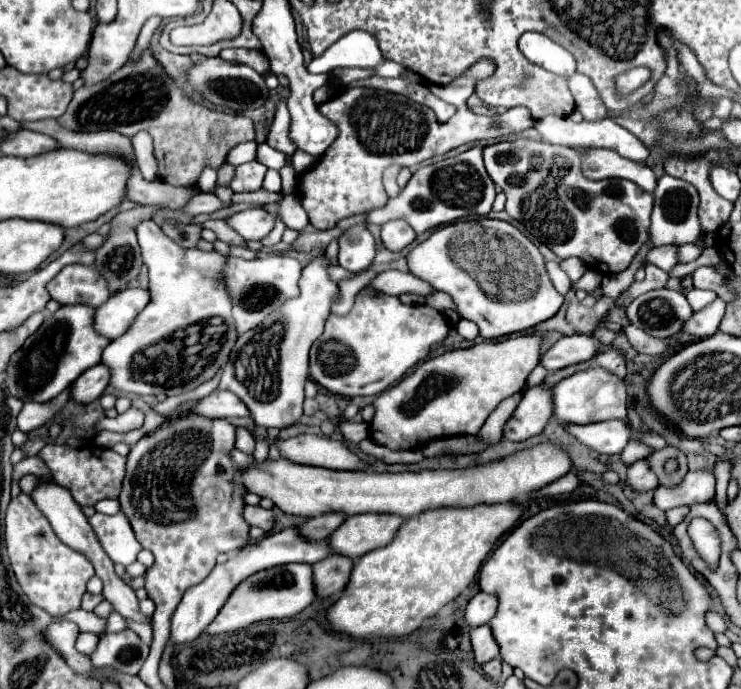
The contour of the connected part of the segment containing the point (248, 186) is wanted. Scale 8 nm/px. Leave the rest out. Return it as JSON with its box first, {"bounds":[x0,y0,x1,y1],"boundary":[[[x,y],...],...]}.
{"bounds":[231,162,267,192],"boundary":[[[247,162],[235,168],[235,176],[231,180],[231,190],[233,192],[253,192],[259,190],[263,184],[267,168],[259,162]]]}

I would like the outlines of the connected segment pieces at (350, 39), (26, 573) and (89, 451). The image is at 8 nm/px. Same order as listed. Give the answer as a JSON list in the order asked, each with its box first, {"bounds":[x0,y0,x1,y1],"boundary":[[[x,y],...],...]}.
[{"bounds":[307,30,405,78],"boundary":[[[363,30],[339,38],[321,56],[313,58],[307,70],[313,74],[331,72],[343,66],[341,62],[345,62],[345,68],[369,68],[381,78],[401,78],[401,74],[405,72],[405,68],[401,68],[399,64],[385,60],[375,38],[365,34]]]},{"bounds":[5,494,95,616],"boundary":[[[19,494],[11,500],[5,516],[5,542],[11,558],[13,572],[23,588],[23,592],[51,616],[65,616],[71,610],[79,608],[81,596],[89,578],[95,576],[95,570],[83,554],[71,550],[53,534],[49,522],[39,514],[37,506],[27,494]]]},{"bounds":[37,444,127,506],"boundary":[[[47,444],[45,448],[41,448],[41,452],[37,456],[47,464],[53,480],[68,488],[81,506],[95,506],[99,500],[117,498],[121,492],[127,460],[123,456],[119,456],[117,452],[113,452],[111,448],[103,450],[99,446],[87,444],[79,450],[67,450],[67,446]]]}]

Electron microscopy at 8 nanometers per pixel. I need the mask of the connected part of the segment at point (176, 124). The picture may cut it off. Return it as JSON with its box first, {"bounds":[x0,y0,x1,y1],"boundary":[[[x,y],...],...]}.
{"bounds":[57,50,253,186],"boundary":[[[149,50],[143,52],[139,62],[125,64],[109,78],[75,90],[67,112],[57,122],[73,132],[115,130],[115,124],[123,136],[135,136],[139,130],[147,130],[153,139],[159,176],[171,186],[195,184],[205,164],[221,164],[233,146],[253,140],[253,122],[249,118],[213,112],[189,102]]]}

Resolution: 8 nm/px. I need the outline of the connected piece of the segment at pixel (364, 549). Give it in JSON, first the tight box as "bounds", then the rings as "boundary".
{"bounds":[329,514,403,560],"boundary":[[[391,514],[347,516],[343,524],[329,536],[331,554],[357,560],[359,556],[389,544],[401,522],[403,518]]]}

